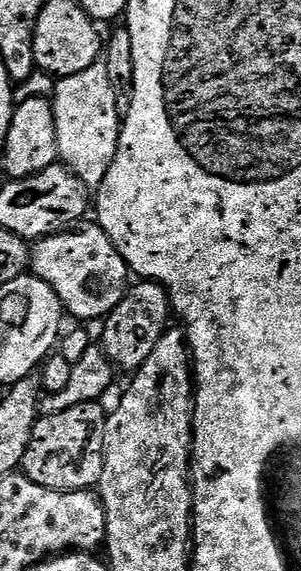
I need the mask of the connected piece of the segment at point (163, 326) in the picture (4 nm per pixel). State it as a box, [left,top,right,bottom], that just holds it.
[99,280,171,372]

